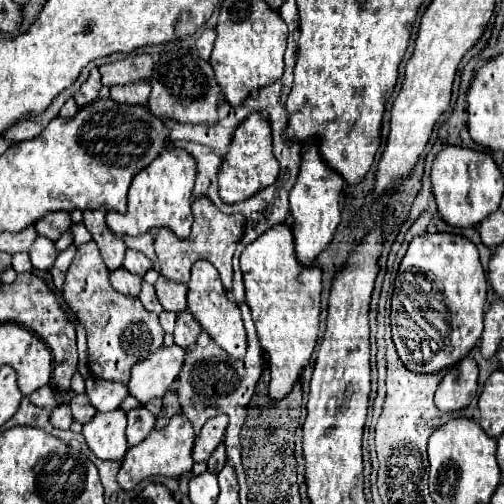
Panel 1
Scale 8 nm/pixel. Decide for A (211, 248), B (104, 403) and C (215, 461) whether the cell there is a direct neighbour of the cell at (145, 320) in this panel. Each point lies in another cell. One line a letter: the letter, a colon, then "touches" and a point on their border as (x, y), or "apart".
A: apart
B: touches (108, 380)
C: apart

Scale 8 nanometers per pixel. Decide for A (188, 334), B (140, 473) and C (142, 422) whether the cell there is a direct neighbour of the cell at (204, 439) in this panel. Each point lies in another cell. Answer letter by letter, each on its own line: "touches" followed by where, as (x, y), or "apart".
A: apart
B: touches (192, 448)
C: apart

